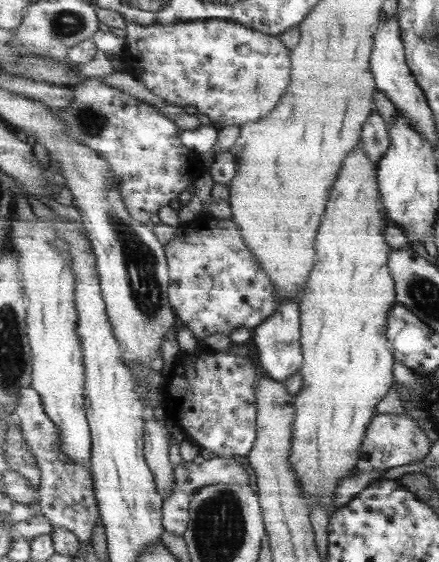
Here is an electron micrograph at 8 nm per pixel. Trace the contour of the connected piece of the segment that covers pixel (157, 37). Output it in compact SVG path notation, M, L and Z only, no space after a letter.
M205 20L205 21L192 21L168 24L136 24L135 22L128 22L126 28L126 52L123 56L123 64L126 66L127 71L144 81L144 84L160 98L163 98L168 104L181 106L189 110L196 110L205 114L212 122L223 124L223 126L237 126L243 129L248 123L261 122L266 118L283 99L284 93L290 86L292 80L292 50L290 50L282 40L281 35L266 34L264 31L257 31L253 28L248 28L243 24L238 24L233 20Z

